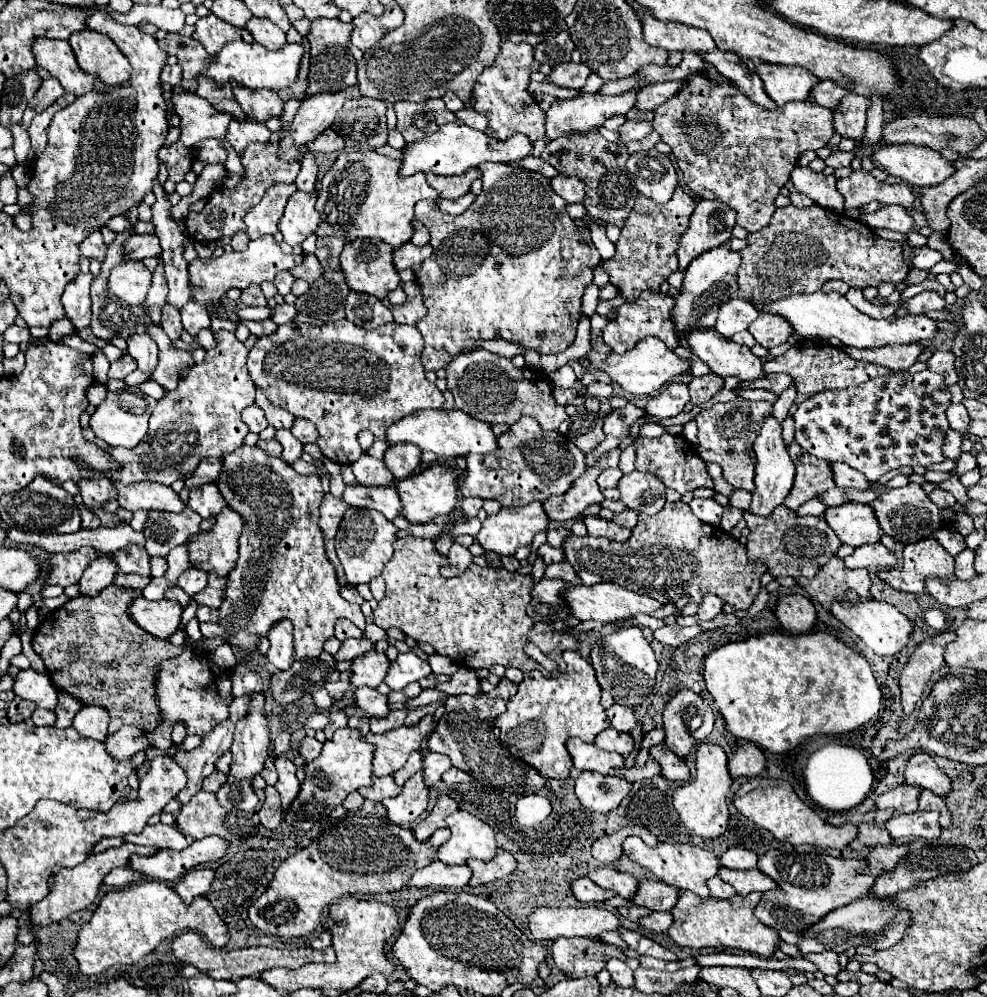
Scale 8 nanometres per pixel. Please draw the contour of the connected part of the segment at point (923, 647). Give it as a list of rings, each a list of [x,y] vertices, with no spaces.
[[[944,631],[916,647],[910,661],[906,663],[902,675],[900,675],[900,689],[902,689],[902,707],[904,715],[912,715],[916,709],[916,703],[922,699],[924,687],[932,679],[936,671],[944,665],[944,651],[946,645],[956,639],[956,633]]]

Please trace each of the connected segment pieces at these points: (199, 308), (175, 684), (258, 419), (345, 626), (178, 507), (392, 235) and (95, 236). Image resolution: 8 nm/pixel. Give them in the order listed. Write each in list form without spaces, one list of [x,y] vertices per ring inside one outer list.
[[[190,301],[182,307],[182,325],[184,329],[194,337],[200,329],[210,327],[210,313],[204,305],[198,305],[196,301]]]
[[[186,637],[182,653],[166,659],[156,669],[156,703],[160,709],[160,719],[158,725],[146,733],[150,745],[170,748],[173,745],[170,733],[176,723],[182,723],[188,735],[206,737],[222,719],[228,719],[228,705],[232,699],[232,671],[218,667],[208,655],[196,653]]]
[[[252,403],[250,407],[246,407],[242,411],[242,419],[244,419],[244,423],[248,423],[252,433],[260,433],[268,427],[268,421],[264,419],[264,411],[260,411],[260,407],[256,407],[256,403]]]
[[[338,619],[336,621],[336,639],[340,639],[340,641],[346,641],[346,639],[350,639],[350,637],[362,637],[364,633],[354,625],[354,623],[350,623],[348,619]]]
[[[142,481],[134,485],[122,485],[122,483],[114,483],[114,485],[118,489],[118,503],[130,511],[156,509],[156,511],[180,513],[186,507],[186,503],[178,497],[178,493],[172,487],[160,483]]]
[[[342,151],[332,169],[322,177],[316,209],[320,209],[320,225],[316,235],[338,237],[378,237],[394,249],[412,239],[414,205],[420,199],[436,201],[440,193],[432,189],[424,173],[410,177],[400,175],[400,161],[378,155],[376,151]]]
[[[92,231],[92,235],[88,235],[84,239],[84,243],[80,243],[80,253],[86,257],[86,259],[98,259],[102,261],[104,255],[106,255],[106,245],[102,241],[102,233],[100,231]]]

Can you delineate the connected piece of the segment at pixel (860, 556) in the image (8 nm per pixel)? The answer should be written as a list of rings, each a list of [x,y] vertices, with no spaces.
[[[882,543],[876,545],[866,545],[866,547],[858,547],[854,551],[854,555],[844,559],[848,569],[858,569],[858,567],[866,567],[866,569],[888,569],[896,565],[896,557],[892,551],[888,551]]]

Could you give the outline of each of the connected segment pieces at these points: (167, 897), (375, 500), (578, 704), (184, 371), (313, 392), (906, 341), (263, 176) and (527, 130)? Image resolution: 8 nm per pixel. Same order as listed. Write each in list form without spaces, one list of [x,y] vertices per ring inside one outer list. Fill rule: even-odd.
[[[212,869],[190,871],[174,885],[174,891],[182,899],[174,895],[174,891],[160,881],[142,881],[118,891],[110,891],[100,901],[90,923],[86,923],[78,933],[74,955],[80,963],[80,971],[84,975],[96,975],[108,971],[114,965],[138,963],[144,955],[152,953],[164,939],[182,931],[198,931],[206,935],[206,939],[214,947],[226,947],[230,941],[226,923],[220,919],[220,915],[206,897],[198,897],[210,891],[212,881],[214,881]],[[182,901],[190,907],[186,907]]]
[[[350,485],[342,497],[350,507],[376,509],[386,519],[396,519],[402,515],[400,511],[400,495],[396,495],[396,487],[366,487],[366,485]]]
[[[576,651],[564,653],[566,673],[558,677],[542,677],[540,671],[524,673],[524,681],[518,685],[518,693],[508,701],[506,713],[496,717],[496,727],[500,729],[502,745],[512,757],[522,759],[532,767],[532,759],[548,761],[542,769],[566,773],[562,769],[572,769],[572,761],[566,749],[566,741],[580,738],[594,741],[596,735],[610,727],[606,709],[600,705],[600,685],[594,677],[594,669]]]
[[[149,323],[146,325],[146,330],[159,348],[159,362],[156,371],[152,373],[152,379],[164,389],[174,389],[178,381],[184,379],[192,369],[194,365],[192,355],[190,351],[175,348],[161,326]]]
[[[340,319],[334,325],[326,323],[320,327],[288,323],[254,343],[254,347],[248,351],[248,371],[256,387],[264,391],[272,405],[282,407],[294,417],[308,419],[316,425],[320,433],[316,443],[324,457],[338,465],[350,465],[364,455],[356,441],[356,435],[362,429],[374,433],[374,445],[368,449],[368,455],[384,459],[384,451],[388,449],[386,429],[392,423],[400,421],[416,409],[444,409],[442,391],[434,383],[430,383],[422,371],[422,347],[424,341],[416,327],[400,325],[394,321],[372,331],[356,327],[346,319]]]
[[[816,291],[812,295],[790,295],[776,303],[760,305],[762,311],[778,313],[786,317],[794,331],[806,339],[830,339],[836,337],[842,345],[858,347],[858,349],[876,349],[886,345],[910,345],[918,341],[930,341],[940,331],[938,323],[926,315],[904,315],[904,317],[888,317],[888,319],[872,319],[852,307],[844,295],[838,293],[822,293]]]
[[[252,141],[248,143],[248,147],[242,153],[242,165],[244,165],[244,175],[240,177],[240,183],[234,189],[228,187],[218,187],[216,191],[212,191],[210,199],[206,201],[202,211],[190,211],[188,217],[184,219],[186,225],[186,233],[202,243],[212,243],[212,241],[220,241],[222,237],[232,237],[238,231],[246,231],[246,223],[244,223],[244,215],[250,207],[254,207],[264,191],[276,183],[292,183],[300,171],[300,159],[294,161],[284,161],[278,155],[278,147],[280,143],[272,143],[272,141]]]
[[[502,39],[500,53],[492,67],[486,67],[472,89],[472,97],[476,99],[474,109],[480,111],[488,119],[486,135],[494,139],[508,139],[514,133],[528,135],[530,141],[538,141],[544,137],[544,111],[538,101],[528,93],[530,75],[540,69],[540,63],[534,59],[534,47],[528,43],[512,43],[510,39]]]

